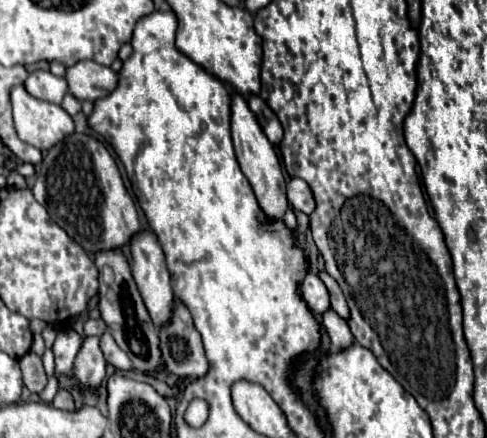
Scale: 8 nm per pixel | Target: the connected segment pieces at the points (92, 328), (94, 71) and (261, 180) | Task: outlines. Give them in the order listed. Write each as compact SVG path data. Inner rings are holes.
M88 319L84 324L86 336L101 336L106 328L106 324L101 319Z
M77 62L67 68L67 84L71 94L77 100L99 100L111 94L117 88L119 76L109 66L101 66L97 62ZM107 70L109 70L109 88L107 88Z
M231 92L231 134L233 134L233 144L235 144L239 166L241 166L243 174L247 176L247 180L251 182L253 192L259 200L259 206L263 208L263 212L269 218L283 220L283 214L289 208L289 202L287 202L285 178L283 178L283 172L281 172L279 158L275 154L275 148L271 146L271 142L263 134L255 114L251 114L251 108L247 106L247 100L237 92Z

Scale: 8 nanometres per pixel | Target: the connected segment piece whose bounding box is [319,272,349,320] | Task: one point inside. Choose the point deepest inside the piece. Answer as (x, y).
(338, 303)

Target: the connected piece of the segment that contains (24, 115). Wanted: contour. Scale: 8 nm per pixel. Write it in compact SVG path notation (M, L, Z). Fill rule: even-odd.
M25 86L11 88L11 104L19 138L39 150L49 150L75 130L61 106L33 98Z

